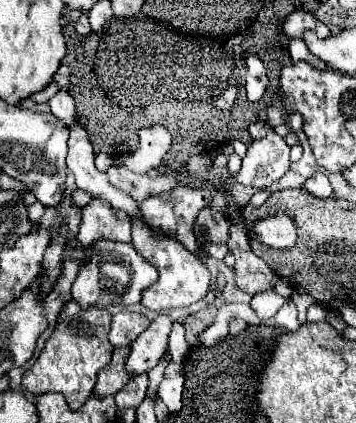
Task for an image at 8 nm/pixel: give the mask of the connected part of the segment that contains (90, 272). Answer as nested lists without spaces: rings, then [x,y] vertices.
[[[98,240],[90,248],[90,258],[80,264],[78,276],[72,284],[72,298],[80,306],[134,306],[140,302],[140,294],[158,278],[158,270],[146,260],[140,258],[140,252],[128,242]]]

